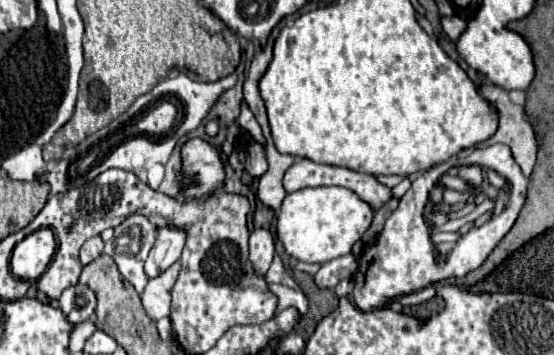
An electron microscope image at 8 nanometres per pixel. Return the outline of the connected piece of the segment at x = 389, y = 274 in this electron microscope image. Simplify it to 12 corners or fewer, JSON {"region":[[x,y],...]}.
{"region":[[510,146],[462,164],[510,186],[504,212],[438,256],[416,178],[360,254],[352,298],[368,312],[476,270],[510,232],[528,178]]}

